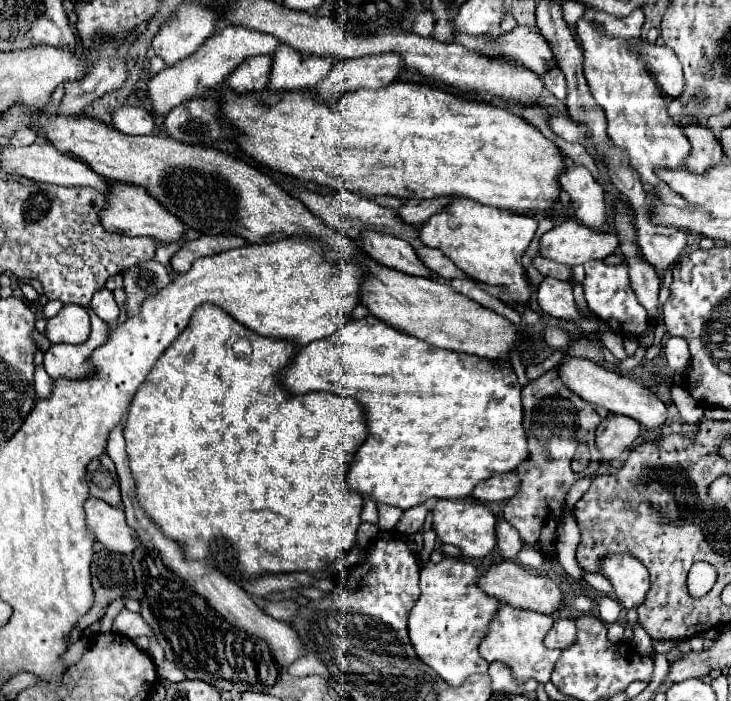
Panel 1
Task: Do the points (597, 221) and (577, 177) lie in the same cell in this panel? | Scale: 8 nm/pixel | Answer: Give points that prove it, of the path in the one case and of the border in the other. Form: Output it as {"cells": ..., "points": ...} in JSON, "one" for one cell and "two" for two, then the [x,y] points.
{"cells":"one","points":[[580,195]]}

